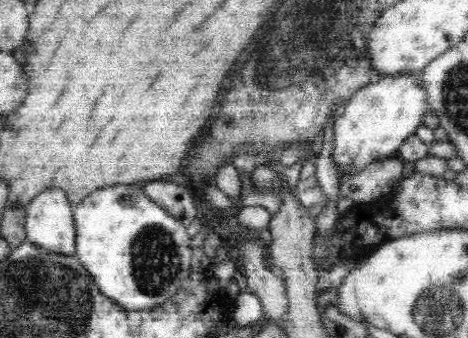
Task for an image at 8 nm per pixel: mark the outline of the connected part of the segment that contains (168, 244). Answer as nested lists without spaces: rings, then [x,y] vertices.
[[[116,185],[94,191],[74,207],[74,221],[75,256],[88,269],[87,273],[94,277],[102,294],[114,299],[124,308],[141,311],[162,305],[180,291],[183,280],[190,271],[191,237],[187,227],[179,219],[152,201],[142,189],[136,189],[134,185]]]

